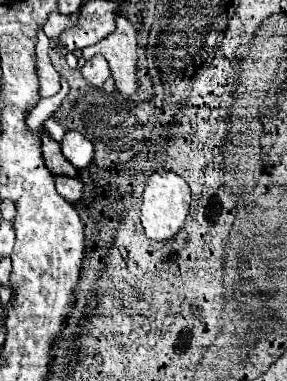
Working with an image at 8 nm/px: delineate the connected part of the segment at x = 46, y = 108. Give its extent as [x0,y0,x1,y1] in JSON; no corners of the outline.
[27,78,69,132]

